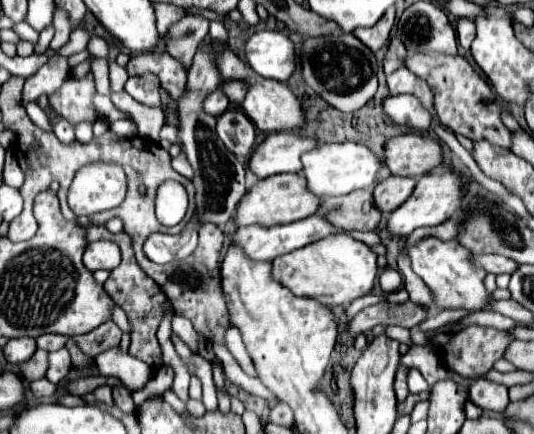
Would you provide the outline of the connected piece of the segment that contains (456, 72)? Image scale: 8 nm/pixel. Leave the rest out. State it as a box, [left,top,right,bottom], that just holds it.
[405,52,509,148]

